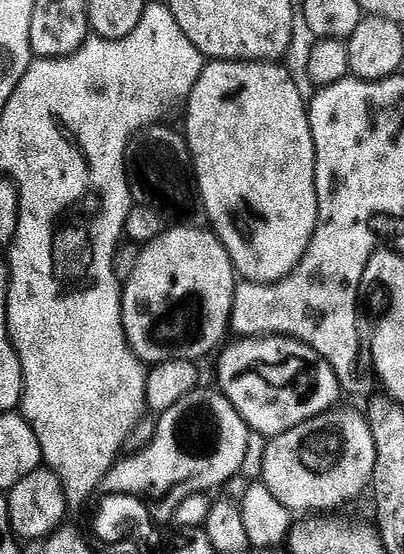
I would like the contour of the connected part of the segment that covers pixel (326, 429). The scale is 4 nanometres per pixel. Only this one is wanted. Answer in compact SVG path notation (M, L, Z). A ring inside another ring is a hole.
M329 411L324 414L323 417L315 417L310 419L306 423L302 423L298 427L294 427L290 431L286 431L282 435L271 438L267 442L268 445L264 449L264 458L260 461L260 473L262 482L266 487L270 489L270 494L274 495L274 498L278 499L279 503L285 505L285 507L293 514L299 515L299 513L312 513L308 515L320 515L323 509L336 509L339 505L344 505L347 501L352 501L355 497L360 497L372 484L372 476L374 475L374 459L376 458L376 452L374 451L374 435L370 435L370 427L367 420L363 416L360 417L356 413L340 413L341 411Z

